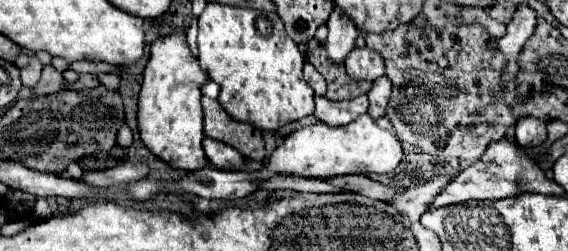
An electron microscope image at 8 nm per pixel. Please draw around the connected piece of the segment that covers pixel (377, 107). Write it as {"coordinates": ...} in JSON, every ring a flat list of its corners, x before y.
{"coordinates":[[379,77,375,81,375,85,371,87,367,97,369,97,369,111,367,111,367,115,371,115,373,119,385,117,385,109,387,109,389,97,391,97,391,83,389,83,389,79,387,77]]}

